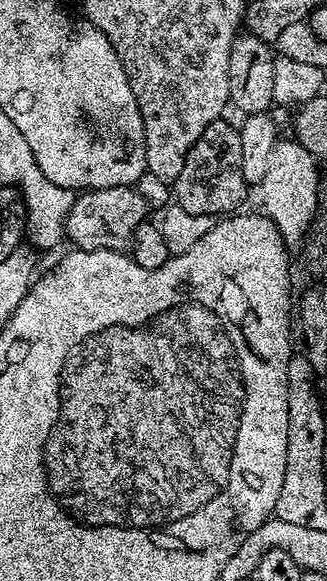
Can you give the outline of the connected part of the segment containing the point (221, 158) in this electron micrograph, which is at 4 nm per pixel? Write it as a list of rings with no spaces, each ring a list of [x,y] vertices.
[[[227,119],[210,123],[202,135],[188,148],[186,163],[174,183],[174,203],[192,215],[204,215],[213,219],[232,215],[241,208],[248,197],[250,186],[242,175],[242,139],[239,128]]]

